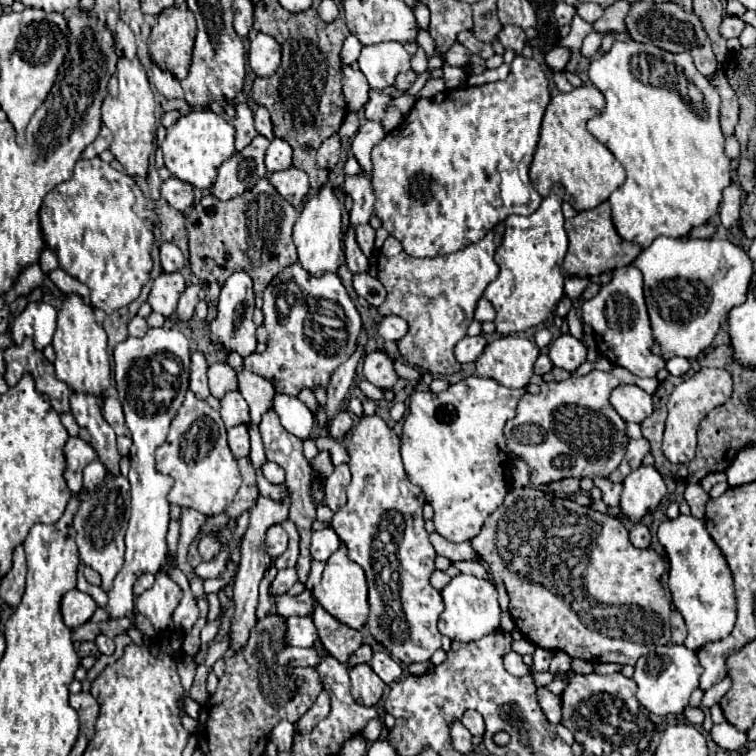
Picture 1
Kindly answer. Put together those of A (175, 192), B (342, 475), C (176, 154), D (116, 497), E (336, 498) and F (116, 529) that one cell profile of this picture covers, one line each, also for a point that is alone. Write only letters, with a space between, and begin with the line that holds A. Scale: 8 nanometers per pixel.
A
B E
C
D F

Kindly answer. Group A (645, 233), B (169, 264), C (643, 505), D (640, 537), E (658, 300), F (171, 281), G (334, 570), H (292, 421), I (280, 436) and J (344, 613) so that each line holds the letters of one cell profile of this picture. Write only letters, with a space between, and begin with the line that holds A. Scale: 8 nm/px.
A
B
C
D
E
F
G J
H
I

